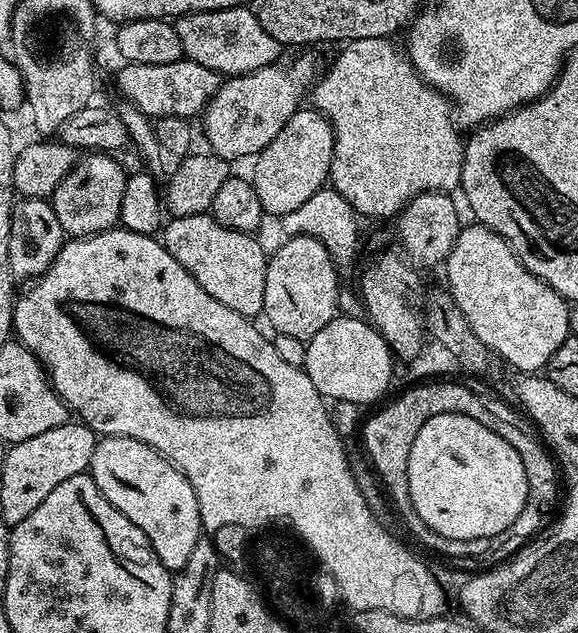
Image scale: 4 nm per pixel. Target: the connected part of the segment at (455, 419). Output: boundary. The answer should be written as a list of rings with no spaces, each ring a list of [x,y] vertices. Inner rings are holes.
[[[460,413],[436,414],[423,423],[410,446],[408,478],[410,502],[418,518],[422,518],[434,534],[442,534],[442,538],[473,540],[502,534],[502,530],[518,518],[528,497],[526,473],[514,446],[482,422]]]

